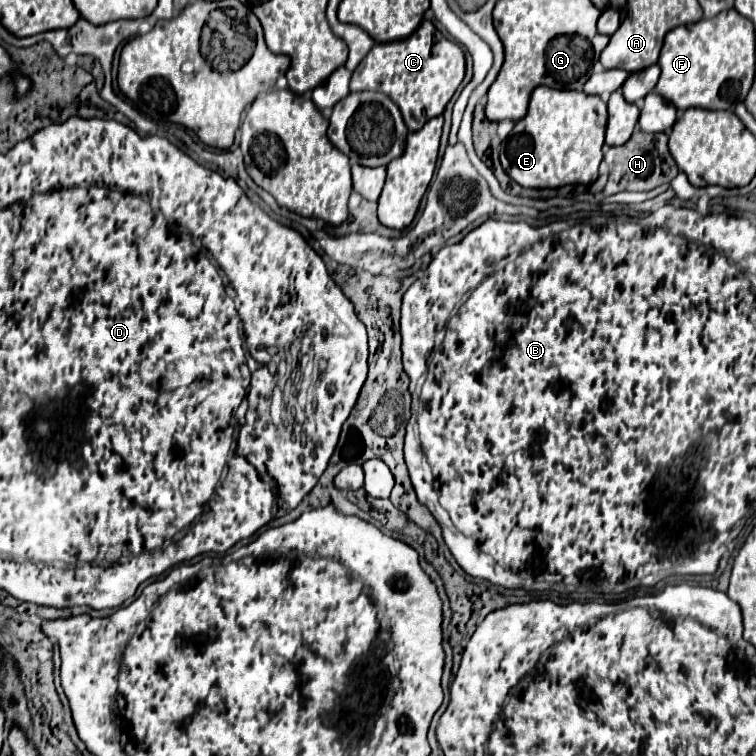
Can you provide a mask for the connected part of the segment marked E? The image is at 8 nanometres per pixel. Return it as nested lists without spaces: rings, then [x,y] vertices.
[[[535,88],[533,94],[531,94],[531,100],[529,100],[529,112],[523,120],[519,120],[513,128],[513,132],[507,136],[505,140],[505,148],[501,150],[501,164],[503,164],[503,170],[523,188],[559,188],[559,186],[565,186],[565,184],[593,184],[599,176],[599,164],[603,160],[603,140],[605,140],[605,126],[607,126],[607,104],[599,98],[599,96],[587,96],[585,92],[577,92],[577,90],[553,90],[553,88]]]

